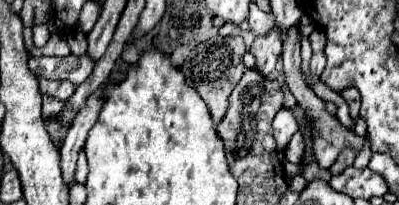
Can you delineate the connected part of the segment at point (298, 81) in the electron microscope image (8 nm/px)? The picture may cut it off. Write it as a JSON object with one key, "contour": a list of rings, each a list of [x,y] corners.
{"contour":[[[295,28],[289,30],[289,40],[283,44],[283,72],[285,72],[285,82],[287,82],[289,92],[293,94],[297,104],[299,104],[301,108],[305,108],[305,114],[307,114],[307,118],[311,120],[313,151],[315,157],[319,160],[319,166],[321,166],[321,168],[329,168],[345,148],[351,148],[351,150],[355,150],[355,152],[361,152],[363,146],[365,146],[365,138],[353,134],[353,132],[351,132],[349,128],[345,128],[335,116],[331,116],[331,114],[325,110],[325,102],[323,102],[321,98],[317,98],[315,92],[305,84],[303,74],[301,74],[299,38],[297,38],[297,34],[295,34]]]}

